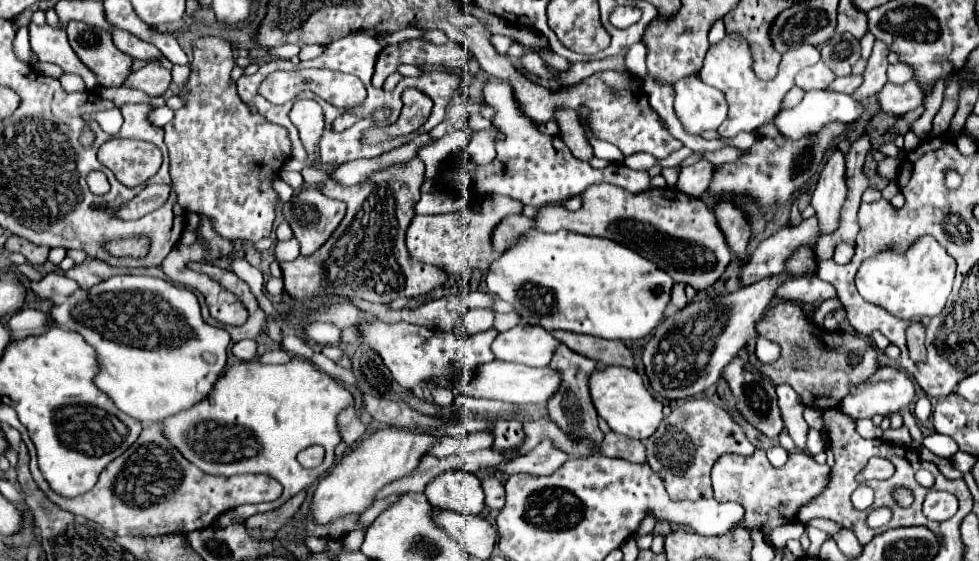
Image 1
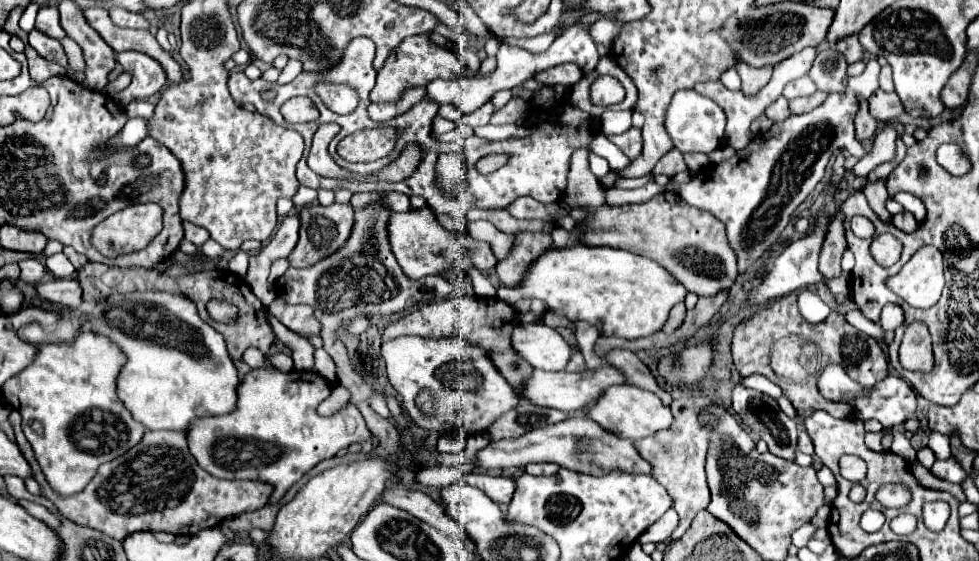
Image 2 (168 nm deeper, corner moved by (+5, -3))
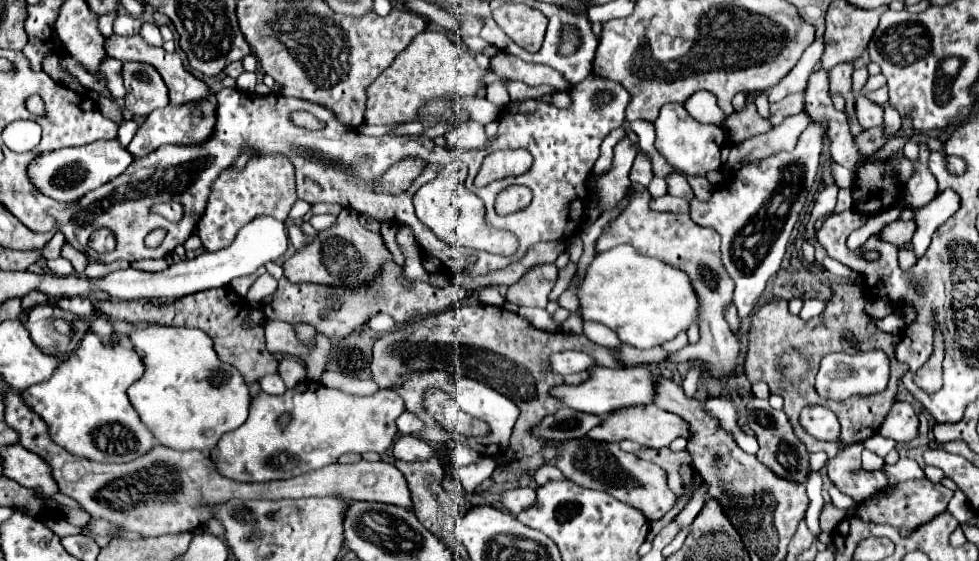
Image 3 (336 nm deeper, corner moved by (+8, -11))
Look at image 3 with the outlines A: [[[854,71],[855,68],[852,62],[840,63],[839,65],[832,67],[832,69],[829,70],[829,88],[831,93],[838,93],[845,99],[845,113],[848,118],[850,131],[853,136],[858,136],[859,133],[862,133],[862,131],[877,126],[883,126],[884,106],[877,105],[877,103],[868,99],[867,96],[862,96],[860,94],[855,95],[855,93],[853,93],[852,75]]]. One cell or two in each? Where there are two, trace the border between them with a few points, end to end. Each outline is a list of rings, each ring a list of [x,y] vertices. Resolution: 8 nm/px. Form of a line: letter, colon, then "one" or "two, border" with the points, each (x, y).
A: two, border (856, 95), (854, 97), (856, 118), (865, 129)

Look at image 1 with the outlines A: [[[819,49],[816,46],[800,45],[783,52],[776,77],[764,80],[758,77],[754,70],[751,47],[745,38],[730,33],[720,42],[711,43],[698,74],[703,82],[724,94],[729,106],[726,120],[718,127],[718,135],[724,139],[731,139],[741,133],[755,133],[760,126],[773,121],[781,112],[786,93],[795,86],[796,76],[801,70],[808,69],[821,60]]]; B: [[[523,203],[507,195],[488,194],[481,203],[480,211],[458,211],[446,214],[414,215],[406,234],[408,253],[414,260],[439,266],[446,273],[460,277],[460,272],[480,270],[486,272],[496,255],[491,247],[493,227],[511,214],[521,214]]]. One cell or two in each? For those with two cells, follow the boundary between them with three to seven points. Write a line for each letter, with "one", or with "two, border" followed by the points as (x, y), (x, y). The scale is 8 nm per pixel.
A: one
B: one

